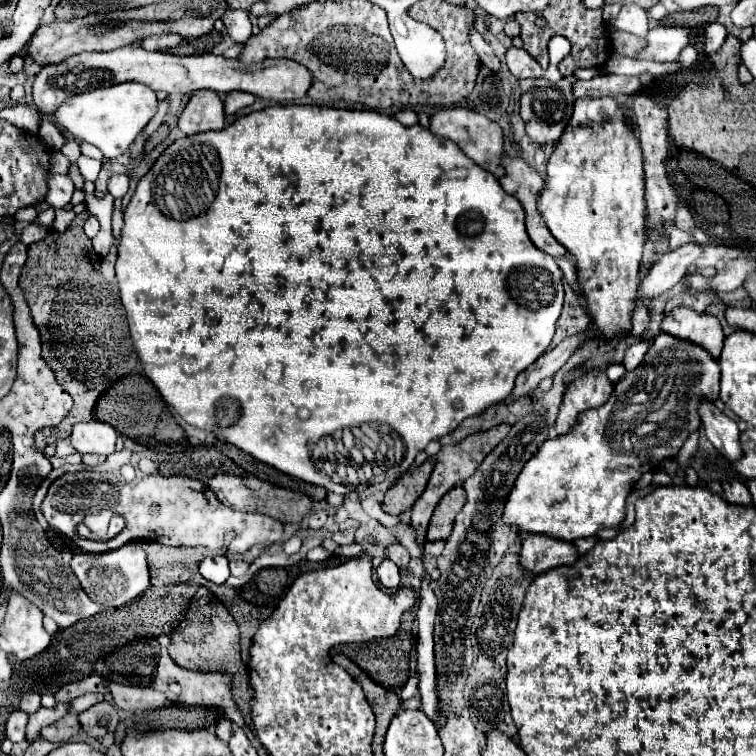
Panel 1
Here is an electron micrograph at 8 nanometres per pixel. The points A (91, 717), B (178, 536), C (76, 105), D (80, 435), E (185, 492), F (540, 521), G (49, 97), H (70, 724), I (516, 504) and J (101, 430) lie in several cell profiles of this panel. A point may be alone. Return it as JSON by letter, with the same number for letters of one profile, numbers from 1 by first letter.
{"A":1,"B":2,"C":3,"D":4,"E":2,"F":5,"G":6,"H":7,"I":5,"J":4}

